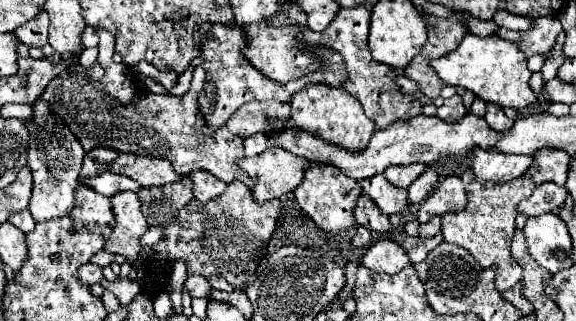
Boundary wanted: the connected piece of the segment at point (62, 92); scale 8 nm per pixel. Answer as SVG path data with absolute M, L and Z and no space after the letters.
M198 65L192 71L192 83L186 95L172 97L144 91L142 97L136 99L136 103L122 105L104 91L100 81L90 79L86 75L86 69L70 67L48 83L44 93L40 95L40 101L50 103L52 113L62 123L66 123L66 127L76 135L76 139L80 139L80 145L86 153L96 147L108 147L120 153L162 157L172 163L178 175L188 175L202 169L216 175L224 183L239 180L252 187L254 181L236 165L236 159L244 157L242 139L232 135L226 125L218 127L216 131L208 129L196 107L198 93L204 89L204 77L204 67Z

